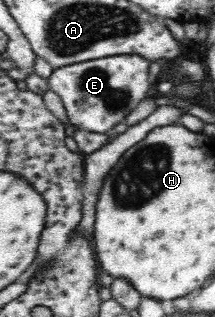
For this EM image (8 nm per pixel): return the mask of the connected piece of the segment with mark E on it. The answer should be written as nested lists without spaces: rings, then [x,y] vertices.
[[[119,55],[54,69],[46,78],[46,86],[64,104],[66,136],[72,137],[75,132],[106,134],[125,123],[126,116],[150,92],[149,67],[138,55]]]

